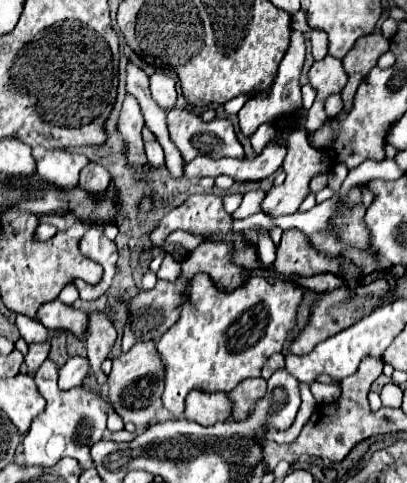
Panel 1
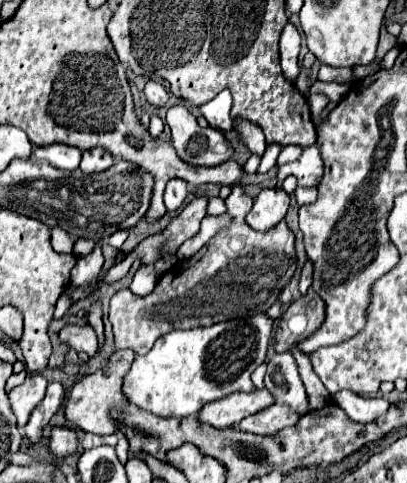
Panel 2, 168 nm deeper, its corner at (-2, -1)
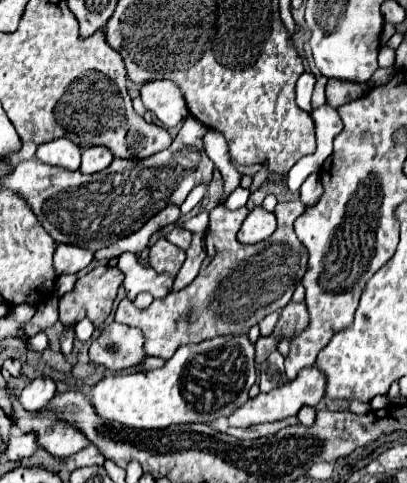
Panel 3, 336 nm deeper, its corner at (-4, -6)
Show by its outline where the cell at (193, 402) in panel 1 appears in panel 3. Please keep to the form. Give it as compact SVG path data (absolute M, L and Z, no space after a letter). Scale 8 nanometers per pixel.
M316 366L306 368L292 382L284 384L282 388L276 388L276 390L270 390L268 394L258 394L256 398L250 398L244 406L234 410L234 414L228 418L228 424L246 428L246 426L254 426L254 424L264 424L264 422L274 422L274 420L284 420L288 416L296 416L302 406L316 406L322 400L324 384L326 384L326 380L322 378L322 374Z

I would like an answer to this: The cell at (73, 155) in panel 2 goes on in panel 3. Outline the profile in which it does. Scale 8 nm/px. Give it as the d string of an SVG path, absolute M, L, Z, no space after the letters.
M56 138L52 142L40 144L36 156L50 164L64 170L78 170L80 168L80 148L70 142L70 138Z

